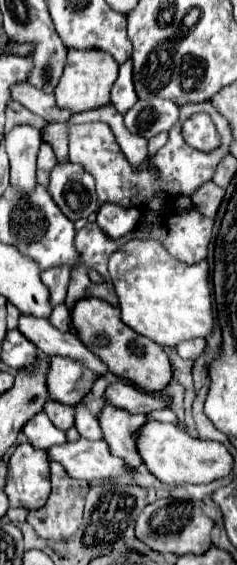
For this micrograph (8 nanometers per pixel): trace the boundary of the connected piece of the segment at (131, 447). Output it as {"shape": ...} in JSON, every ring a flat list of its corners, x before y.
{"shape":[[105,404,101,416,99,416,99,424,103,430,103,438,109,444,113,456,125,460,125,464,129,464,129,468,137,470,143,460,137,452,137,440,135,440,135,430,141,428,141,424,147,424,149,416,141,416,141,414,129,414,121,408,109,406]]}

